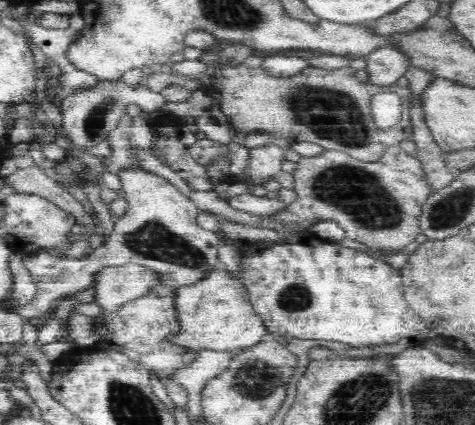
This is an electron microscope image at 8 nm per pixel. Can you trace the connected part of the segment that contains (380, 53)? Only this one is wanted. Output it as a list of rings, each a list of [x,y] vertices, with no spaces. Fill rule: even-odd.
[[[382,47],[370,52],[365,57],[366,67],[364,70],[368,72],[368,80],[366,86],[384,87],[395,84],[398,78],[405,76],[405,72],[411,68],[410,64],[404,59],[404,55],[396,49],[396,47]]]

